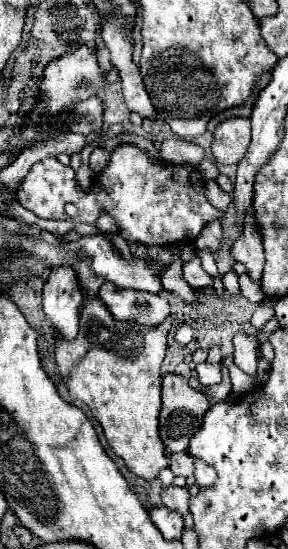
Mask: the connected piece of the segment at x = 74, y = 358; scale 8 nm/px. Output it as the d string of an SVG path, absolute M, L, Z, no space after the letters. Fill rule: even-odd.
M95 298L95 302L85 300L81 304L79 326L81 328L79 328L75 342L63 342L61 338L55 340L55 360L57 360L59 372L69 372L65 376L69 394L75 400L83 400L91 408L95 420L99 420L99 424L103 426L109 446L127 464L127 468L135 476L147 482L153 482L163 468L169 468L167 450L159 436L159 412L161 412L159 366L165 356L165 336L171 329L172 318L168 317L157 328L139 326L137 322L131 322L131 320L117 322L115 318L111 318L111 312L103 306L103 302Z

